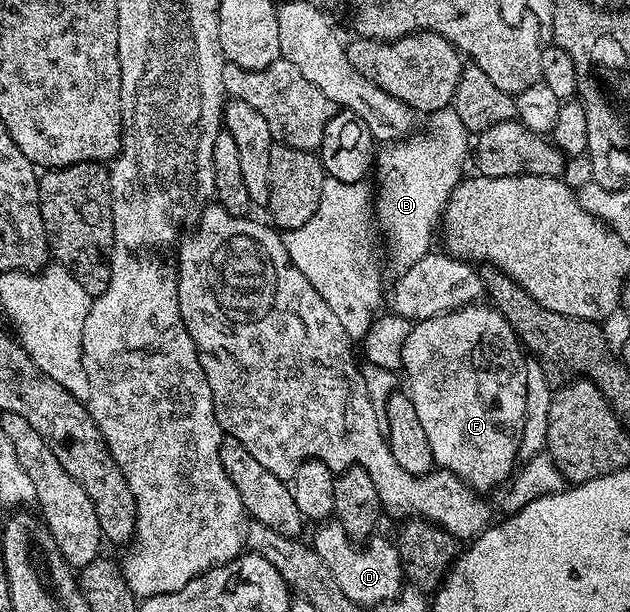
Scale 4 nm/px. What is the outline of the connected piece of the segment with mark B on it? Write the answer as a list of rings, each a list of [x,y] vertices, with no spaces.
[[[453,109],[434,111],[428,119],[429,132],[426,135],[410,134],[400,141],[390,142],[382,146],[385,147],[382,151],[380,148],[375,159],[375,219],[376,222],[377,219],[381,222],[381,227],[389,238],[389,251],[401,269],[415,265],[423,256],[430,254],[429,242],[433,239],[433,222],[436,219],[438,222],[444,212],[449,195],[463,178],[461,166],[464,165],[465,158],[468,160],[471,155],[471,132],[464,127],[463,121],[459,119],[459,113]]]

